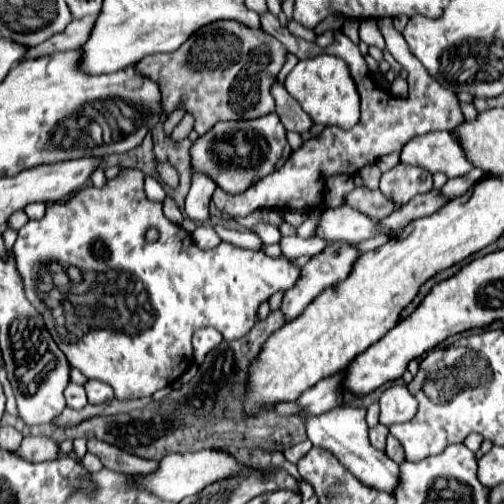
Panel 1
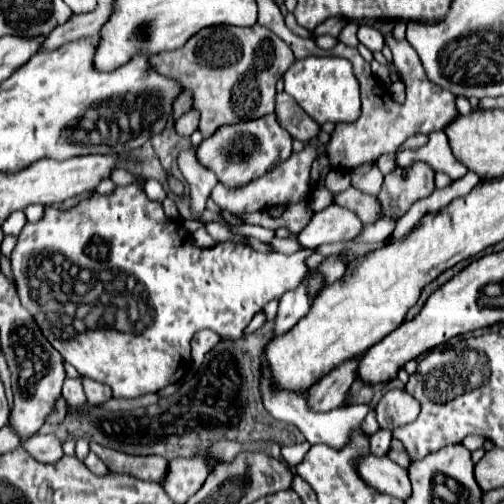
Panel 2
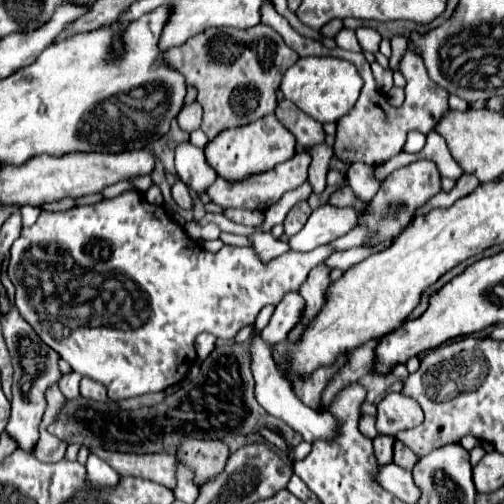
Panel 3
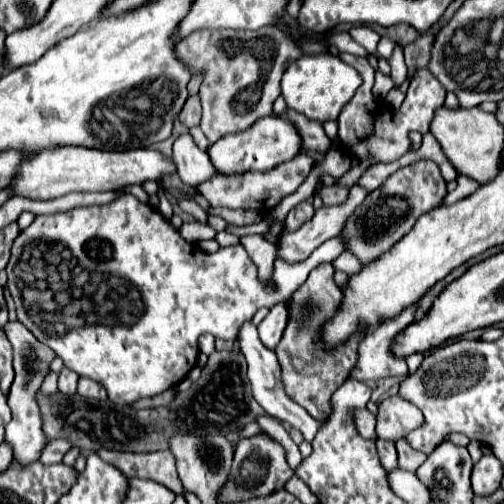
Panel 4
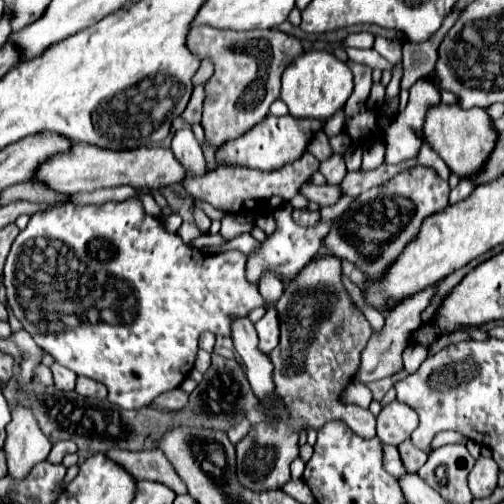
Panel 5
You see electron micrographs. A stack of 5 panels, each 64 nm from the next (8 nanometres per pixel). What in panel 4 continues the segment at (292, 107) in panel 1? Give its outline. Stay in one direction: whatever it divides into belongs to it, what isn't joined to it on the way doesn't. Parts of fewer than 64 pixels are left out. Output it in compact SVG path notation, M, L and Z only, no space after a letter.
M288 110L288 114L284 118L288 118L290 122L296 124L296 128L298 128L302 140L304 140L302 148L306 152L326 154L330 150L330 140L328 140L328 136L326 136L326 132L324 132L324 128L322 128L320 122L308 120L306 116L302 116L302 114L294 112L294 110Z

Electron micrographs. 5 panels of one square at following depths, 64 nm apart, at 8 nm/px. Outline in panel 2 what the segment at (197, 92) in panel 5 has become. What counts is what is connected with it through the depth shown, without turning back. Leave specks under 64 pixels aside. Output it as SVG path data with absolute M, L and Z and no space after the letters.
M192 108L190 112L182 114L178 120L176 120L176 132L180 136L190 136L196 128L198 128L198 122L200 122L200 112L196 108Z

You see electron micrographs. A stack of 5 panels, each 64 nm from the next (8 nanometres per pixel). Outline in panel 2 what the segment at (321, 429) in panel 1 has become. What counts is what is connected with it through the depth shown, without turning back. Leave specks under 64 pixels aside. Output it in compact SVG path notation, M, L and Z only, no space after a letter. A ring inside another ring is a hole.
M266 362L260 368L260 396L262 396L264 408L276 420L280 420L284 424L290 424L290 426L296 426L310 444L318 444L320 442L320 444L328 444L330 448L342 448L348 442L348 434L354 428L360 428L362 420L370 412L368 404L354 404L354 406L346 406L346 408L336 408L332 412L312 412L308 408L308 402L304 400L302 394L288 392L288 390L276 386L276 382L272 380L272 374L270 374L270 368L268 368ZM366 454L358 458L358 470L360 476L380 492L396 496L400 500L406 500L412 492L408 472L386 456L378 458L374 454Z

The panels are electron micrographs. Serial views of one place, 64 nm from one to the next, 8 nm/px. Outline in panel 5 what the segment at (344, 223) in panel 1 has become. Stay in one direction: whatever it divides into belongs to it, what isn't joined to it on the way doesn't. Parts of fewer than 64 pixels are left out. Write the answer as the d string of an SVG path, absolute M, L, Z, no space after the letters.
M344 196L344 198L342 198L340 202L336 202L334 206L322 208L322 210L320 210L322 222L320 222L318 226L314 226L314 228L302 228L302 226L298 226L298 224L292 220L292 206L290 206L290 204L284 204L284 206L276 208L276 212L274 212L276 230L274 230L252 254L248 254L248 268L246 268L246 270L248 270L248 282L258 286L258 284L260 284L260 276L262 276L262 272L266 272L266 270L272 270L272 274L278 276L280 280L298 274L298 272L304 268L304 264L308 264L310 258L320 250L320 240L330 232L330 226L332 226L334 216L342 214L342 212L350 206L350 202L352 202L352 198Z

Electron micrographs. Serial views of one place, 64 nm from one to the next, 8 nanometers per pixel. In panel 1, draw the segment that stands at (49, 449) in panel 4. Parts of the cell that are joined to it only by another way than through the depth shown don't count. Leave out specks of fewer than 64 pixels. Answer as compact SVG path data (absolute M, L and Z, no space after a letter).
M26 436L18 448L18 454L30 462L46 462L60 456L60 446L50 436Z

